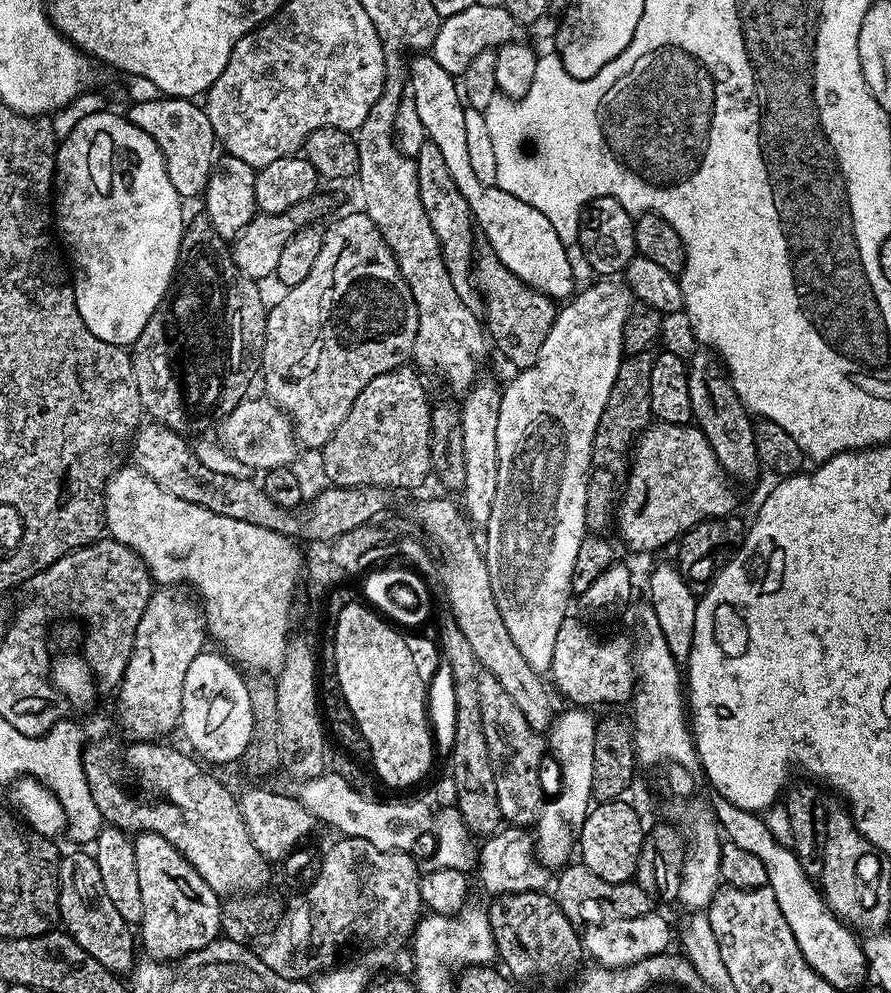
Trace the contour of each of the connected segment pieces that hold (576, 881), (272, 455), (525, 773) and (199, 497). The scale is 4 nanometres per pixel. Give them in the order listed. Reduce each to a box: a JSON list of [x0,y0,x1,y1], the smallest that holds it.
[[554,862,654,926],[220,396,295,472],[478,674,546,826],[131,422,293,533]]

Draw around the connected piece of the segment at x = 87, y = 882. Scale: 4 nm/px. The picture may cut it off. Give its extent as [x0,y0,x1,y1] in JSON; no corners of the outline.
[60,850,138,974]

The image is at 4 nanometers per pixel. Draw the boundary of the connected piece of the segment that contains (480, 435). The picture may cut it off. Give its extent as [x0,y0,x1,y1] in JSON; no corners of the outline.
[460,379,501,525]

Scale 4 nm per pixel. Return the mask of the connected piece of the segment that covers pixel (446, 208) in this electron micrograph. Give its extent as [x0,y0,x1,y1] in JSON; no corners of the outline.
[414,142,485,313]

